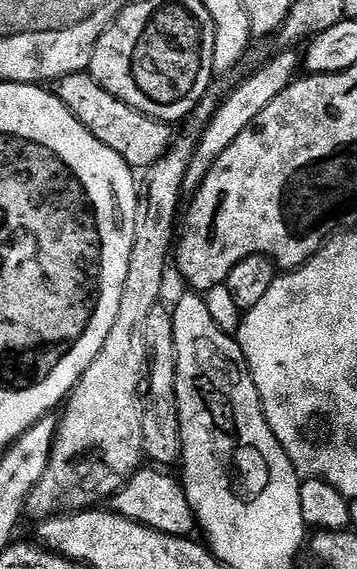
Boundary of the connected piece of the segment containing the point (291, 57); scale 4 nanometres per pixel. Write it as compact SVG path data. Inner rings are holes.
M286 47L281 51L283 53L276 54L271 61L264 62L262 69L256 70L251 77L244 78L223 99L222 106L211 112L205 122L207 125L206 130L202 133L202 138L200 136L197 138L188 173L184 175L184 190L187 194L192 195L196 192L200 183L208 175L212 163L216 163L216 159L220 159L220 155L224 155L224 151L228 151L228 147L232 147L232 143L236 143L236 139L240 139L240 135L246 130L248 123L252 123L252 119L256 119L256 115L260 115L260 111L264 111L264 107L268 107L268 103L272 103L272 99L276 99L276 95L280 95L280 91L287 89L299 76L299 50L294 47Z

